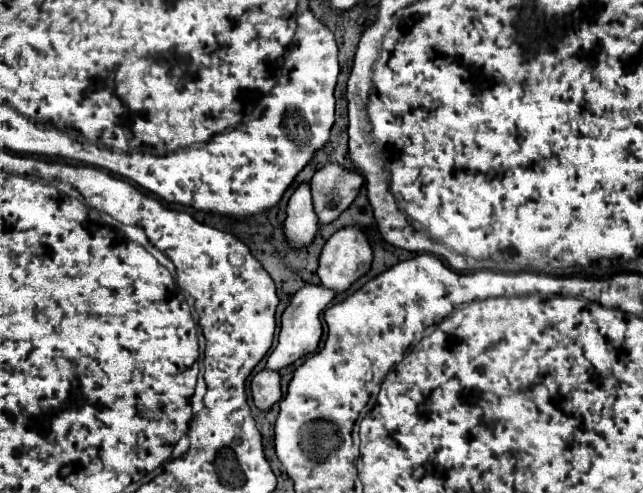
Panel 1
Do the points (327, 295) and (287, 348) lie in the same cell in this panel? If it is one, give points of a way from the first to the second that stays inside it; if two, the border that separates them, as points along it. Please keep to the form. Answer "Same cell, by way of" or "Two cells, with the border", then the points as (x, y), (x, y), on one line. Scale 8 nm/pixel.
Same cell, by way of (303, 318)

